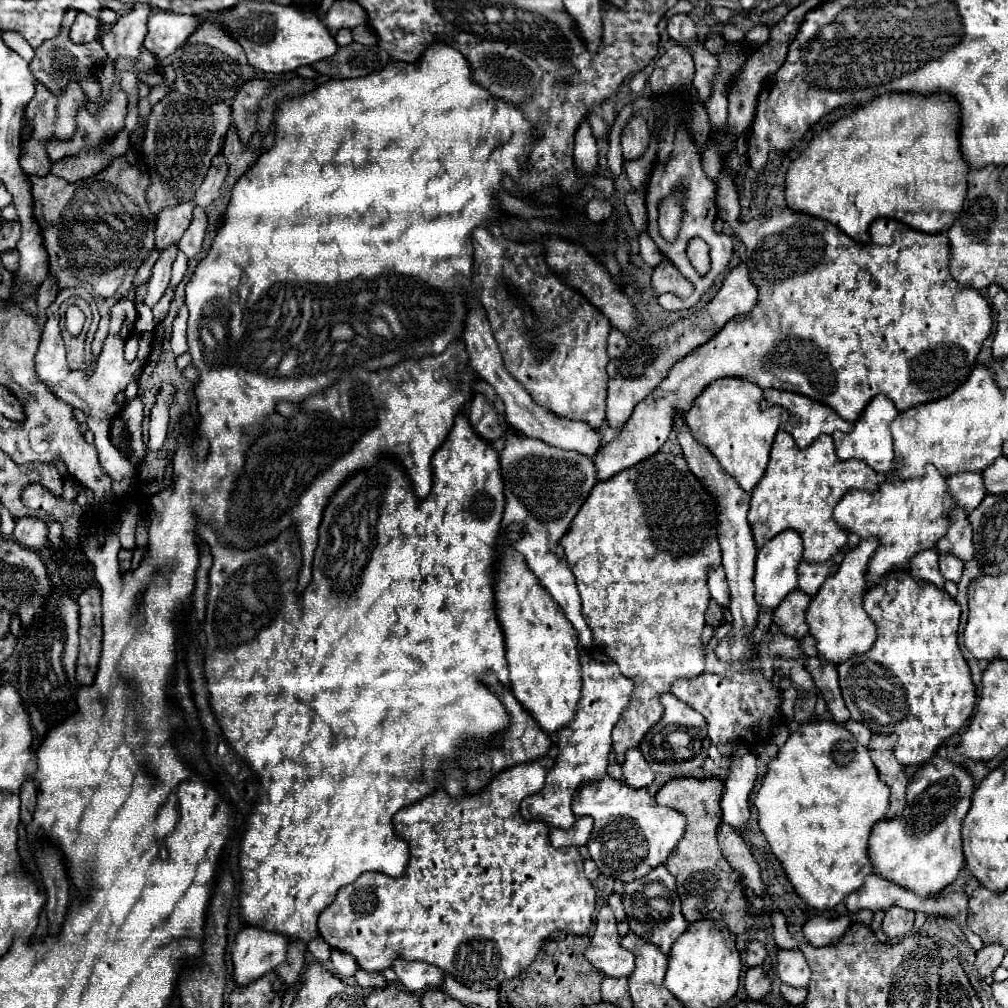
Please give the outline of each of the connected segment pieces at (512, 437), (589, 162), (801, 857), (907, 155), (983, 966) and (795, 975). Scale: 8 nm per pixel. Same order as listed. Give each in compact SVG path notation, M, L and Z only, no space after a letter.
M510 432L506 436L506 446L500 452L500 468L506 508L498 538L524 556L528 568L536 574L540 584L560 604L566 618L576 628L580 644L586 648L592 646L592 632L580 612L580 596L574 574L566 564L564 550L558 540L564 536L564 532L568 532L572 518L578 514L582 502L598 482L594 460L578 452L554 448L536 438Z
M582 120L576 130L576 148L574 148L574 160L582 174L594 174L594 166L598 162L596 154L598 154L598 146L592 136L590 124Z
M818 720L818 722L806 722L802 724L796 732L790 734L790 738L786 740L786 744L778 750L776 758L770 760L768 768L766 768L766 774L762 778L762 786L754 798L754 806L758 810L758 828L762 830L764 838L768 840L770 844L770 850L772 854L776 856L776 860L780 862L782 870L786 872L786 878L790 880L790 884L794 886L796 894L814 910L820 910L820 912L832 912L832 908L842 902L850 892L854 892L856 888L860 888L866 880L868 874L872 874L872 864L868 860L868 838L870 838L870 830L874 826L874 822L882 820L888 812L888 786L884 786L884 782L880 780L872 760L870 760L870 754L868 750L856 742L856 738L840 724L836 722L826 722L826 720Z
M886 92L860 106L850 116L840 118L816 134L806 150L790 164L786 174L786 202L796 212L822 218L844 230L852 240L866 242L868 224L878 214L894 214L894 220L910 224L920 232L936 234L948 230L968 192L968 162L960 150L960 106L948 92Z
M998 944L984 946L976 954L976 962L974 962L974 966L976 966L978 974L980 974L980 980L990 978L994 974L994 970L1000 966L1002 958L1004 958L1004 948L1002 946L998 946Z
M776 948L776 972L788 986L800 988L810 982L810 966L800 950Z

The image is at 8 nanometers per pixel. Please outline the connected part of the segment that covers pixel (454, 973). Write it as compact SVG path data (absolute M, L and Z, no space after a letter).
M544 756L540 760L534 762L526 762L526 764L516 764L512 768L506 768L504 772L498 772L492 782L486 786L486 794L478 794L478 796L464 796L464 798L454 798L450 796L442 784L438 784L438 788L434 788L432 794L424 796L420 802L408 806L406 810L400 810L398 814L394 814L394 824L396 824L396 834L408 842L410 846L410 862L408 868L404 872L404 876L400 878L388 878L382 874L362 874L356 882L340 888L332 908L328 906L320 918L318 918L318 930L320 936L330 944L332 950L340 950L344 954L350 954L356 958L358 966L362 970L368 972L382 972L386 968L392 968L392 962L396 958L404 958L404 960L416 960L416 962L428 962L428 964L436 964L438 968L442 968L446 974L450 974L452 978L456 978L460 984L468 986L470 990L486 990L486 988L498 988L502 984L502 980L506 978L514 978L518 976L522 970L528 968L528 964L532 964L532 960L536 958L542 942L552 934L552 932L572 932L572 934L588 934L590 926L592 926L592 914L594 914L594 898L596 892L590 884L590 880L584 874L582 868L582 856L578 852L578 848L570 846L570 848L554 848L550 844L548 838L548 826L540 824L540 822L528 822L520 816L518 808L520 802L526 796L532 796L536 792L542 790L544 786L544 778L546 772L552 768L554 760Z

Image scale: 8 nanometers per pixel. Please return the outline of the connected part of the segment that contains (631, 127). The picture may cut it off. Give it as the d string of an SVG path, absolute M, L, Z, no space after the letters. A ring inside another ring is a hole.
M632 116L626 122L626 126L622 128L620 144L622 144L622 156L624 156L624 160L636 160L636 158L640 158L646 152L648 144L650 144L648 124L644 120L640 120L638 116Z

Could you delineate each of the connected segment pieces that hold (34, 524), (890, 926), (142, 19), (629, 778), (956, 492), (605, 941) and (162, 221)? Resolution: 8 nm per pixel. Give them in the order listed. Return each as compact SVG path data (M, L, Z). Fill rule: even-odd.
M34 516L20 518L20 520L16 520L14 540L20 546L30 548L30 550L48 548L48 524L40 518L34 518Z
M892 906L886 910L884 922L882 922L882 932L892 942L896 942L896 940L902 940L904 936L908 936L912 932L912 926L914 926L914 912Z
M134 4L126 16L120 16L108 34L100 38L104 50L112 60L118 56L138 58L140 46L146 38L146 18L150 14L150 4Z
M638 748L626 752L626 760L622 764L622 778L626 784L634 788L648 788L654 782L654 772L648 768L648 762L640 754Z
M964 472L964 474L950 476L946 484L950 496L954 496L956 506L964 508L966 512L972 512L986 496L986 488L980 472Z
M610 906L600 908L596 916L596 928L586 950L586 960L600 972L612 978L630 976L634 970L632 952L620 946L620 936L616 932L616 918Z
M184 202L172 208L164 208L164 212L158 214L158 220L156 220L156 250L158 252L180 242L182 234L186 232L192 220L192 210L194 210L194 204Z

